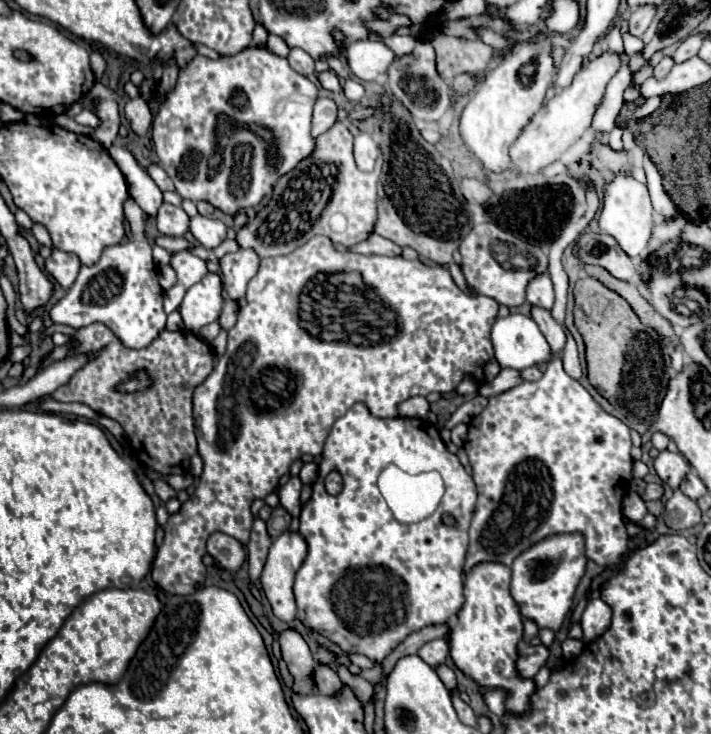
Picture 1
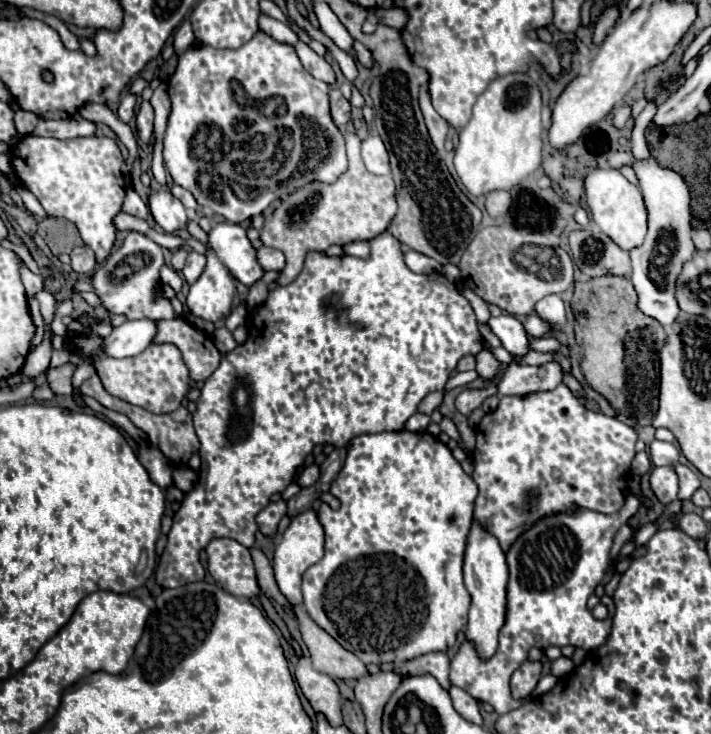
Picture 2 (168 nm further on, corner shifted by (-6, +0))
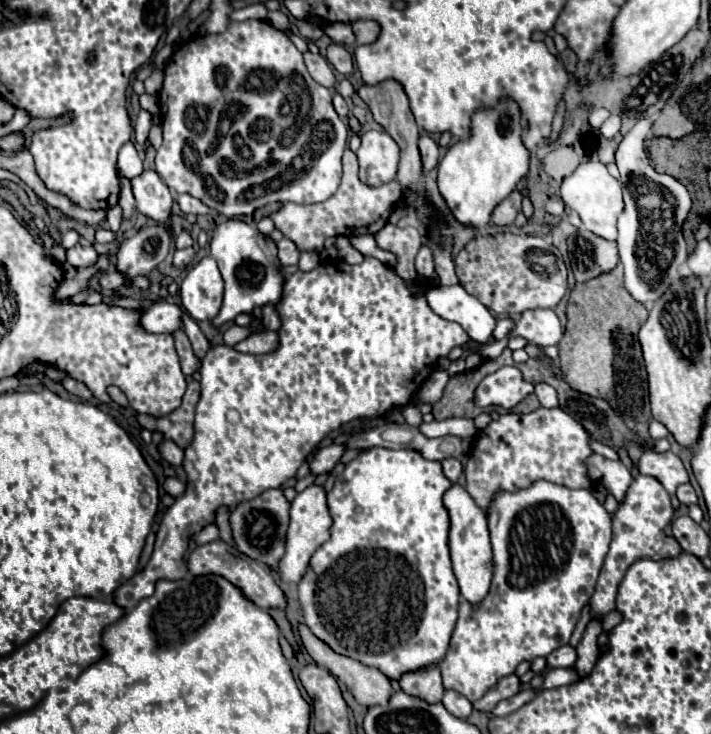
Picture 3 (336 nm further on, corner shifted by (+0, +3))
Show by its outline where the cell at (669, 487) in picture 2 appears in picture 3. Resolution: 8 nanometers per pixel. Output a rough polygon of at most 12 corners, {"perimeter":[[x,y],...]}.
{"perimeter":[[636,475],[612,513],[614,535],[590,597],[590,619],[616,609],[638,559],[682,547],[666,535],[670,495]]}

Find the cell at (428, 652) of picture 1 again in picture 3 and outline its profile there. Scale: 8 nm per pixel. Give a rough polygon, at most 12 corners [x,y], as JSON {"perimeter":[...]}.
{"perimeter":[[438,667],[402,675],[400,687],[426,703],[444,695]]}

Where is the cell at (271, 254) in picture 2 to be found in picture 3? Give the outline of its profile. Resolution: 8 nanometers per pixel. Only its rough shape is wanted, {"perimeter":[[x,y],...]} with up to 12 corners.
{"perimeter":[[290,239],[278,241],[284,267],[298,265],[300,251]]}

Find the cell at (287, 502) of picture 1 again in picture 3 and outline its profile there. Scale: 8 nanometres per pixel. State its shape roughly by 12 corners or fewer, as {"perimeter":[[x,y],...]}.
{"perimeter":[[344,445],[322,447],[310,461],[312,473],[330,473]]}

